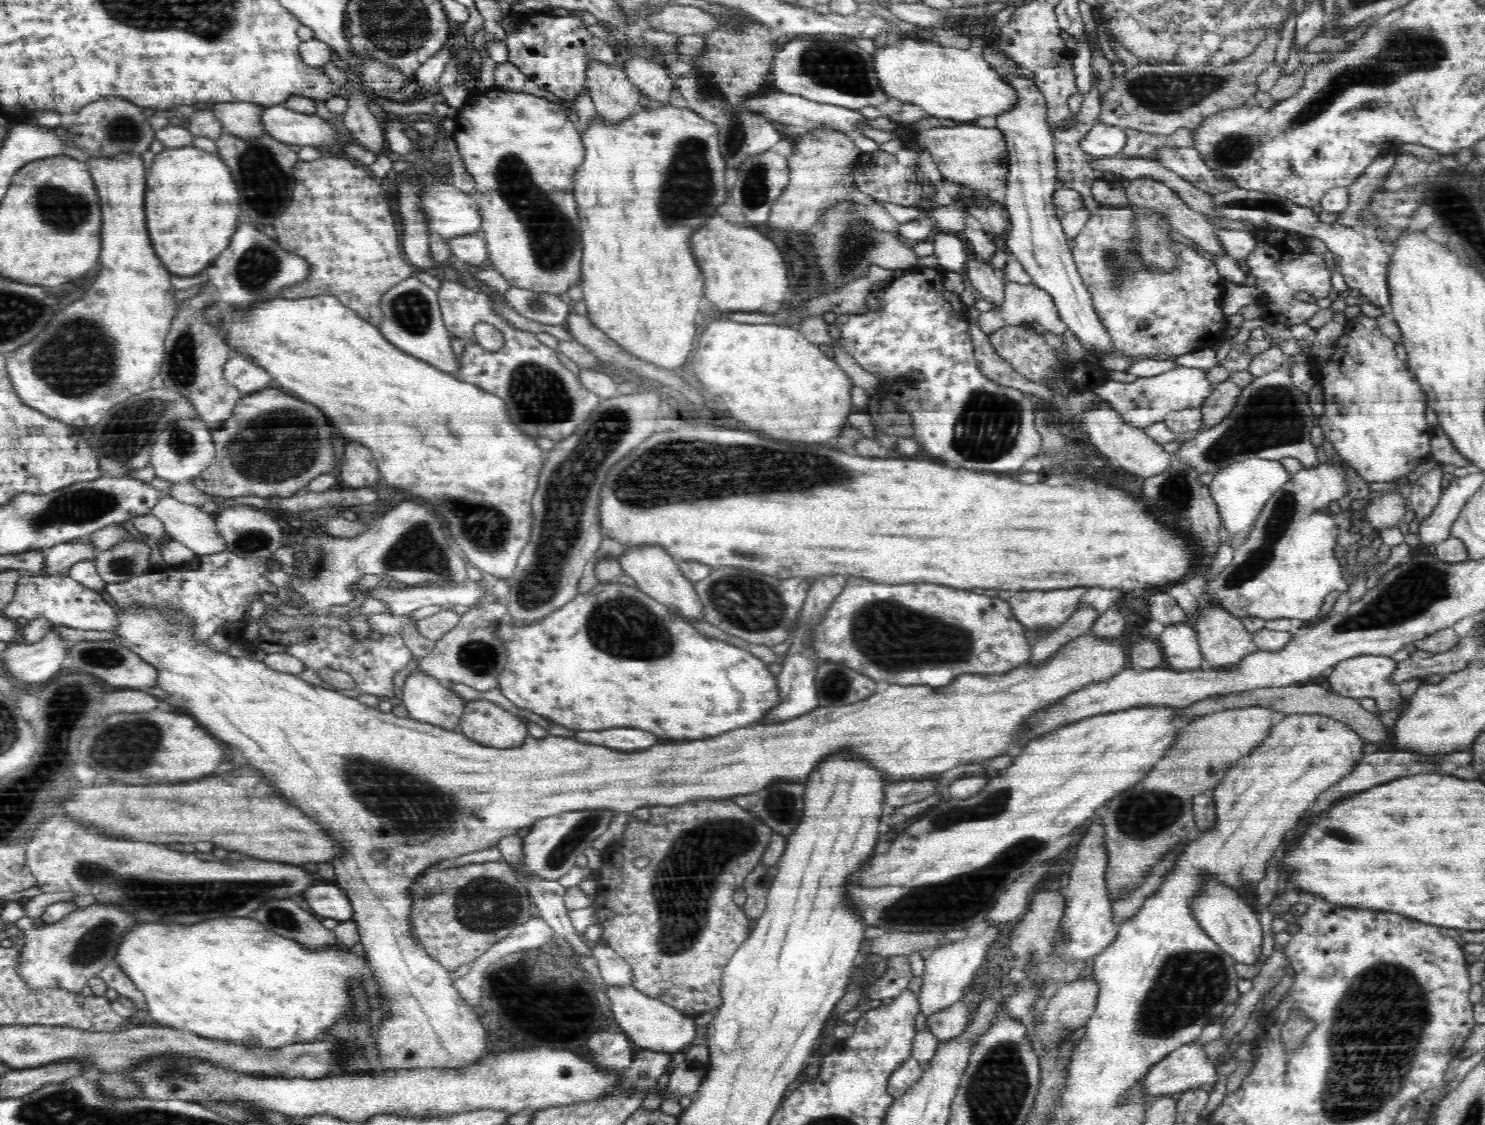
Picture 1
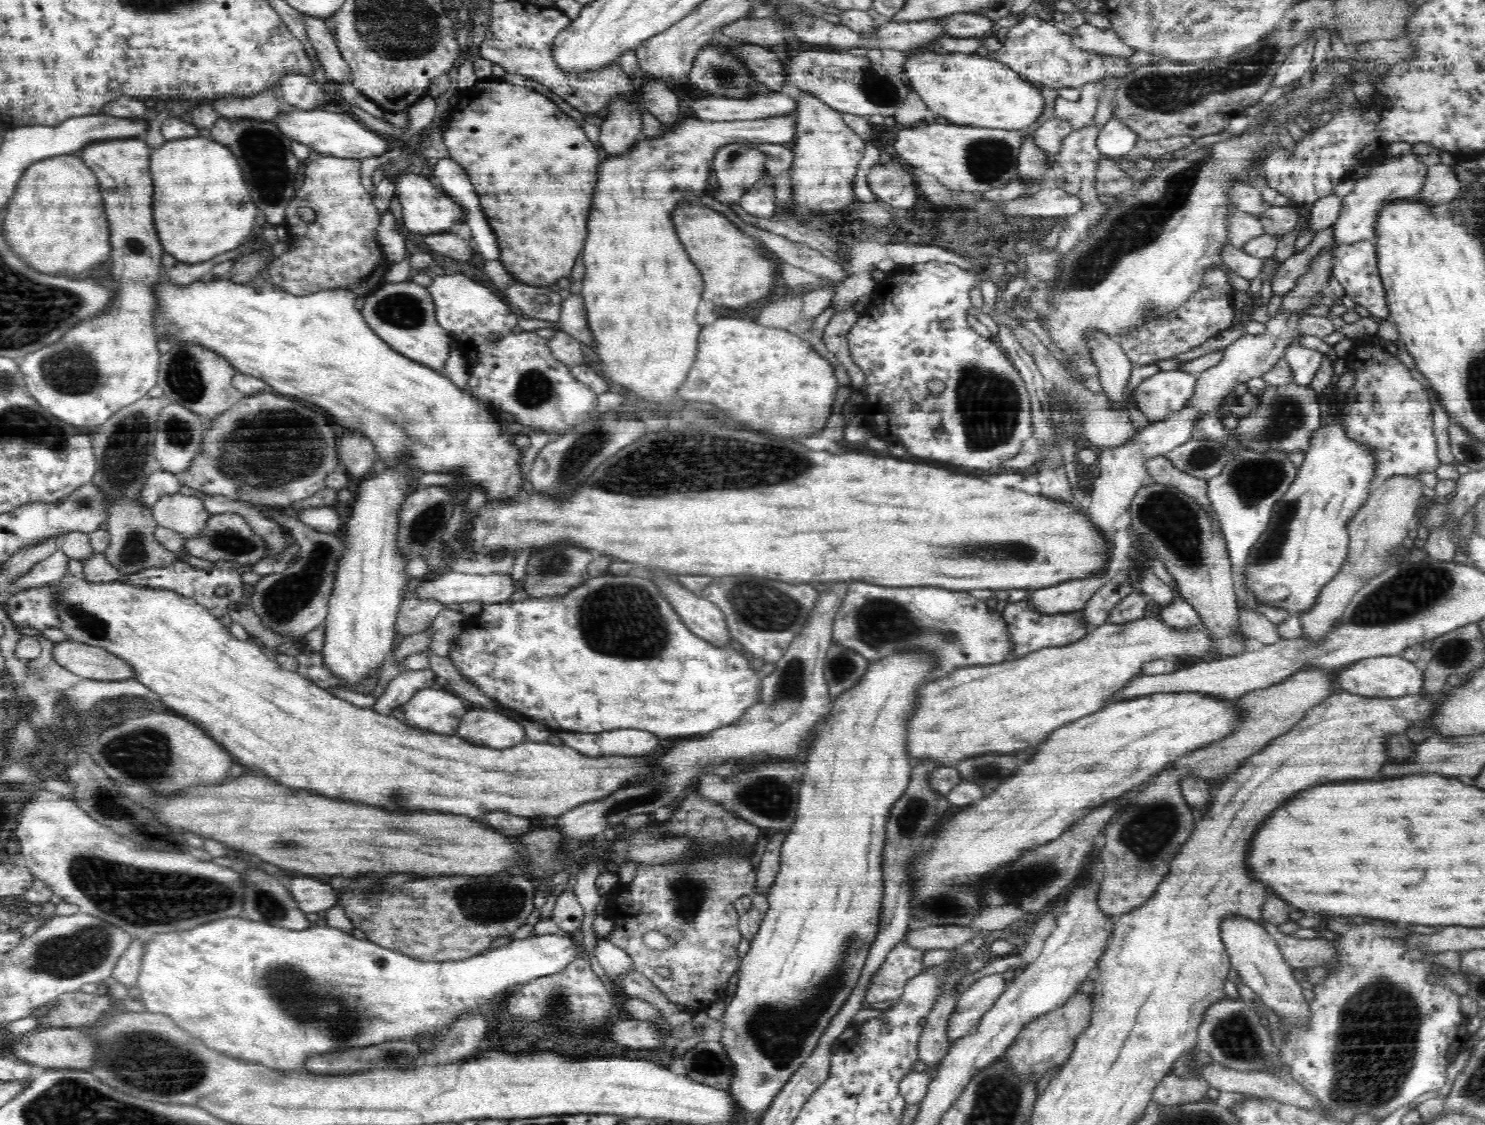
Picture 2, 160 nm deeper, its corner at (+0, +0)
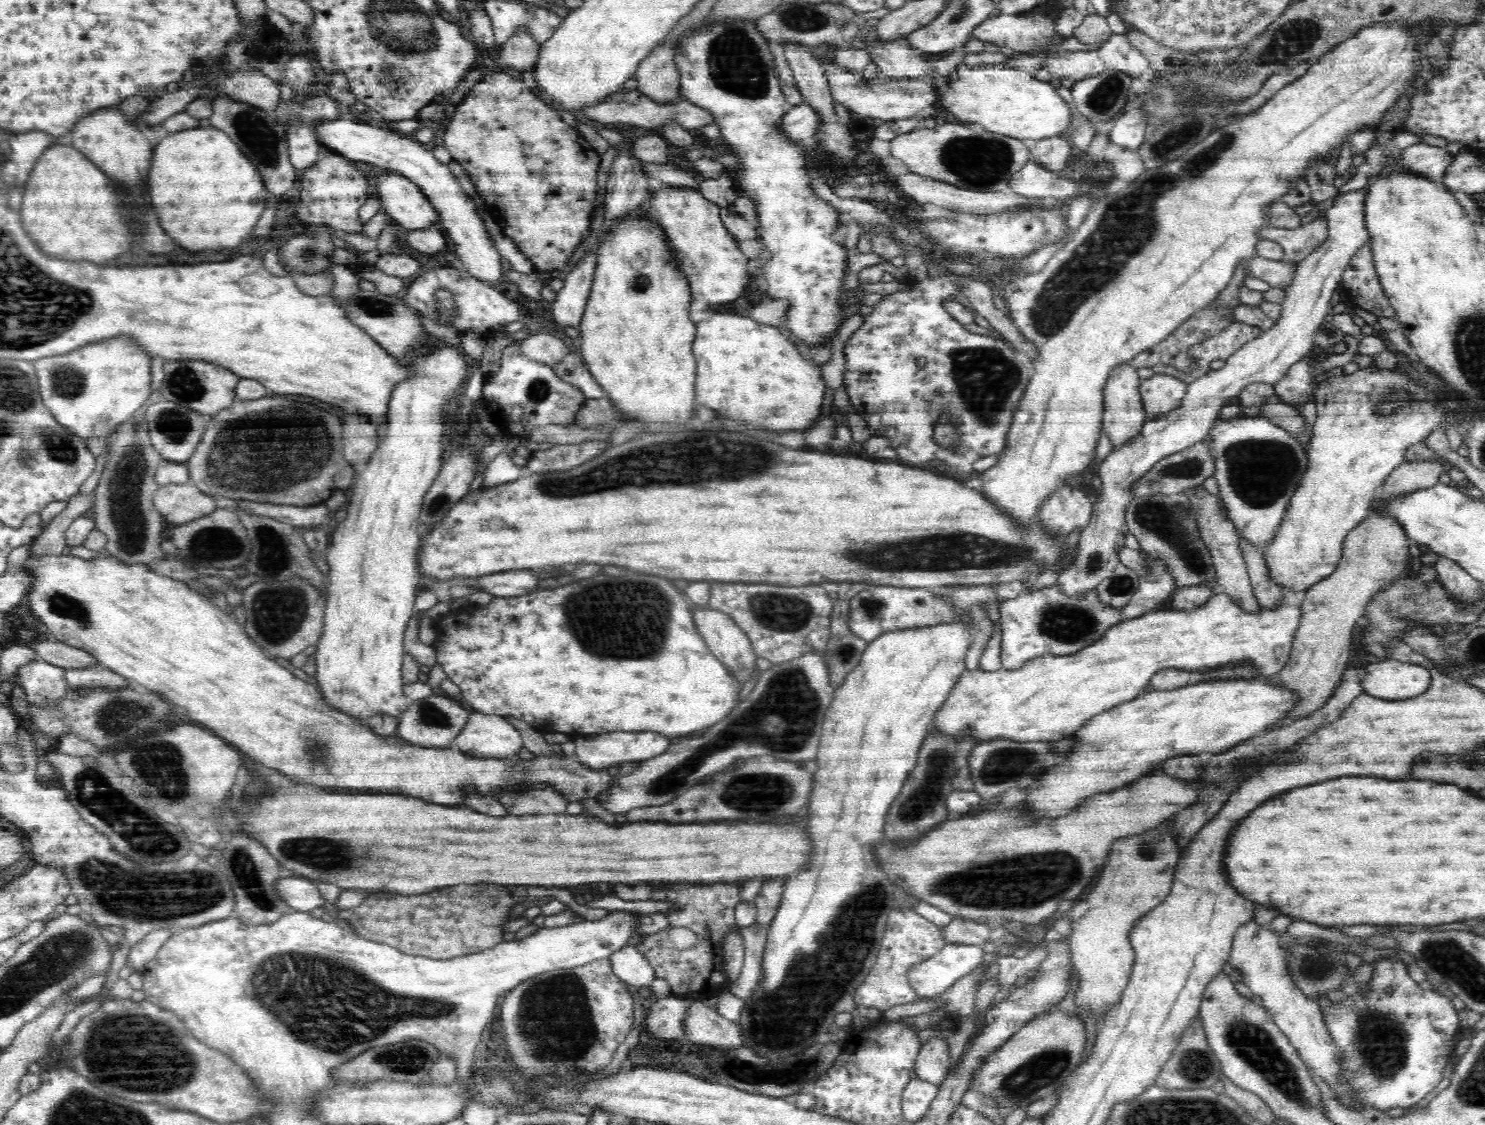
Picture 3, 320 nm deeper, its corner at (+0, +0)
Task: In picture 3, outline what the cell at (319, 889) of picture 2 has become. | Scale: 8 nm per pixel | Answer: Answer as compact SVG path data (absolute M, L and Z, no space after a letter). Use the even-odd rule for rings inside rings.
M282 878L277 884L278 895L296 911L310 912L320 908L326 900L320 895L316 883L308 878Z

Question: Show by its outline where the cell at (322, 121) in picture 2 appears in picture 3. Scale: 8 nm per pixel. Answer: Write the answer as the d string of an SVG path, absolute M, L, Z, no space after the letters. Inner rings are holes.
M334 117L332 120L322 119L322 122L318 123L320 123L316 128L318 140L328 148L336 150L337 154L350 161L370 162L380 168L390 168L392 172L400 173L419 185L430 199L430 203L440 213L437 227L454 244L455 256L458 258L460 267L478 281L491 287L506 282L500 264L502 255L498 249L494 249L496 245L490 239L490 233L482 215L476 211L474 201L464 193L450 168L434 157L431 148L419 143L412 136L404 137L389 129L384 130L382 127L370 126L364 122Z

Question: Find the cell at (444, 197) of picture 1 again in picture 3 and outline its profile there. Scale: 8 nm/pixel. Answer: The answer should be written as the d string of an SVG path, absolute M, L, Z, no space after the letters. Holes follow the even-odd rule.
M400 173L382 174L376 179L376 192L385 213L404 230L436 225L440 213L418 184Z

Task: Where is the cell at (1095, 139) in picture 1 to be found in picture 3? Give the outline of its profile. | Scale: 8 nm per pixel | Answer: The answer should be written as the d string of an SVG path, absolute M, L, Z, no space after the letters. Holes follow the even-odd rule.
M1136 108L1126 111L1114 120L1109 141L1128 150L1140 149L1149 134L1149 126L1145 124L1145 116Z

